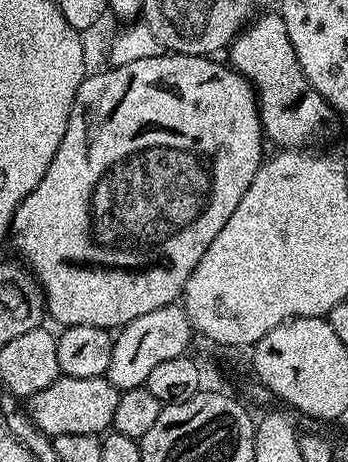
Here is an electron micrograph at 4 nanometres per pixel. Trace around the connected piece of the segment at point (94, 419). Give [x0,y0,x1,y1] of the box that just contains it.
[25,376,120,436]

